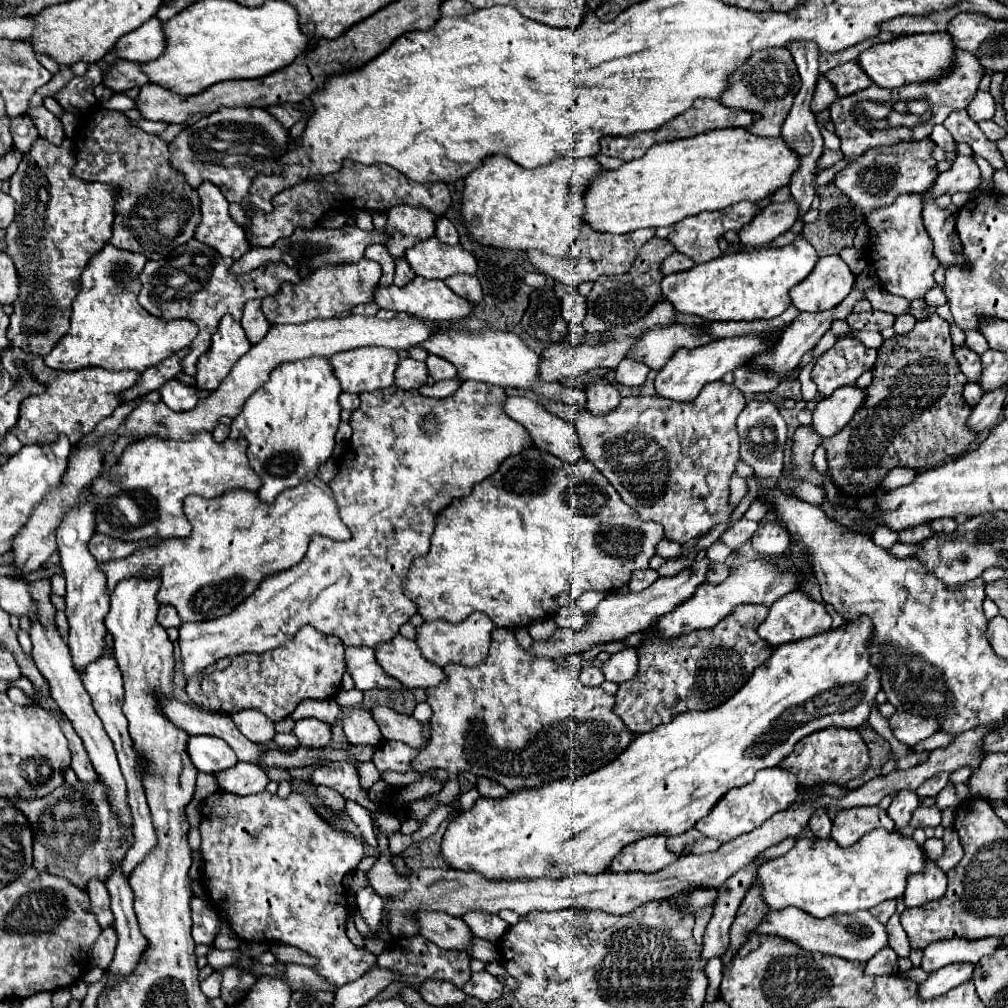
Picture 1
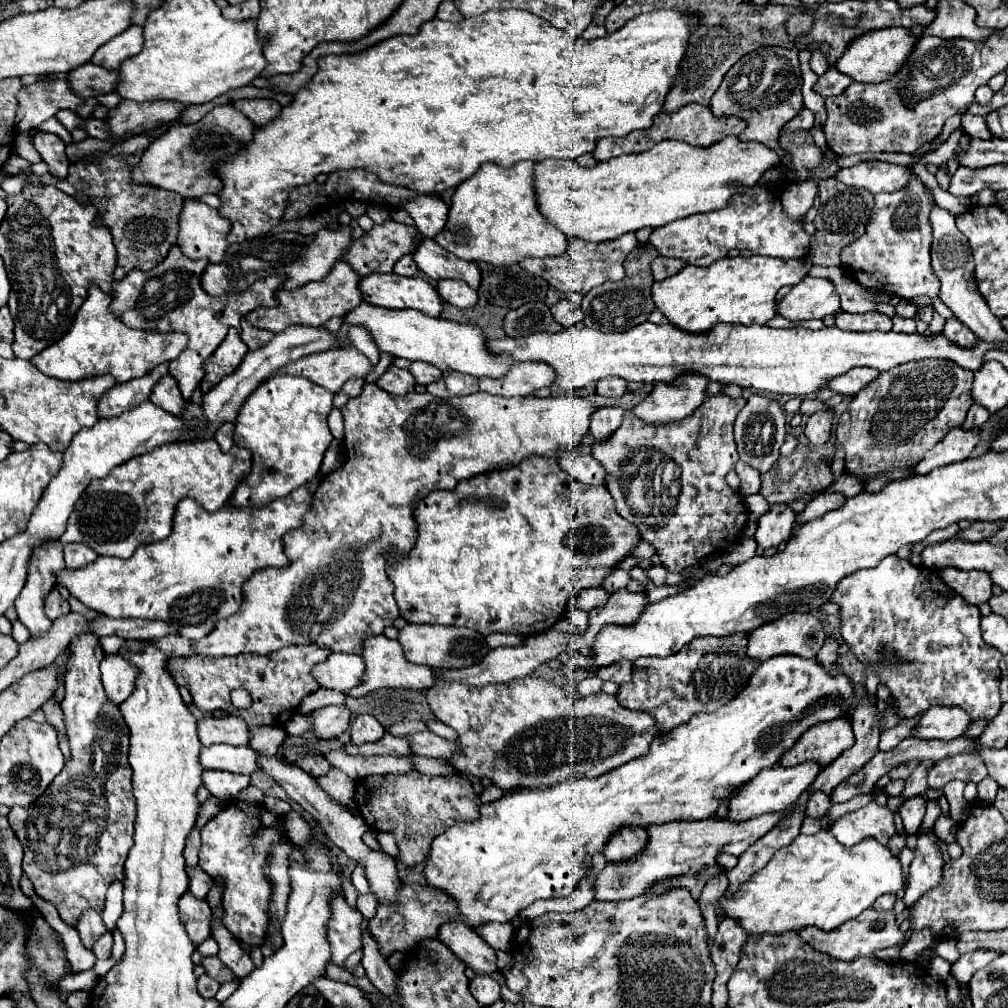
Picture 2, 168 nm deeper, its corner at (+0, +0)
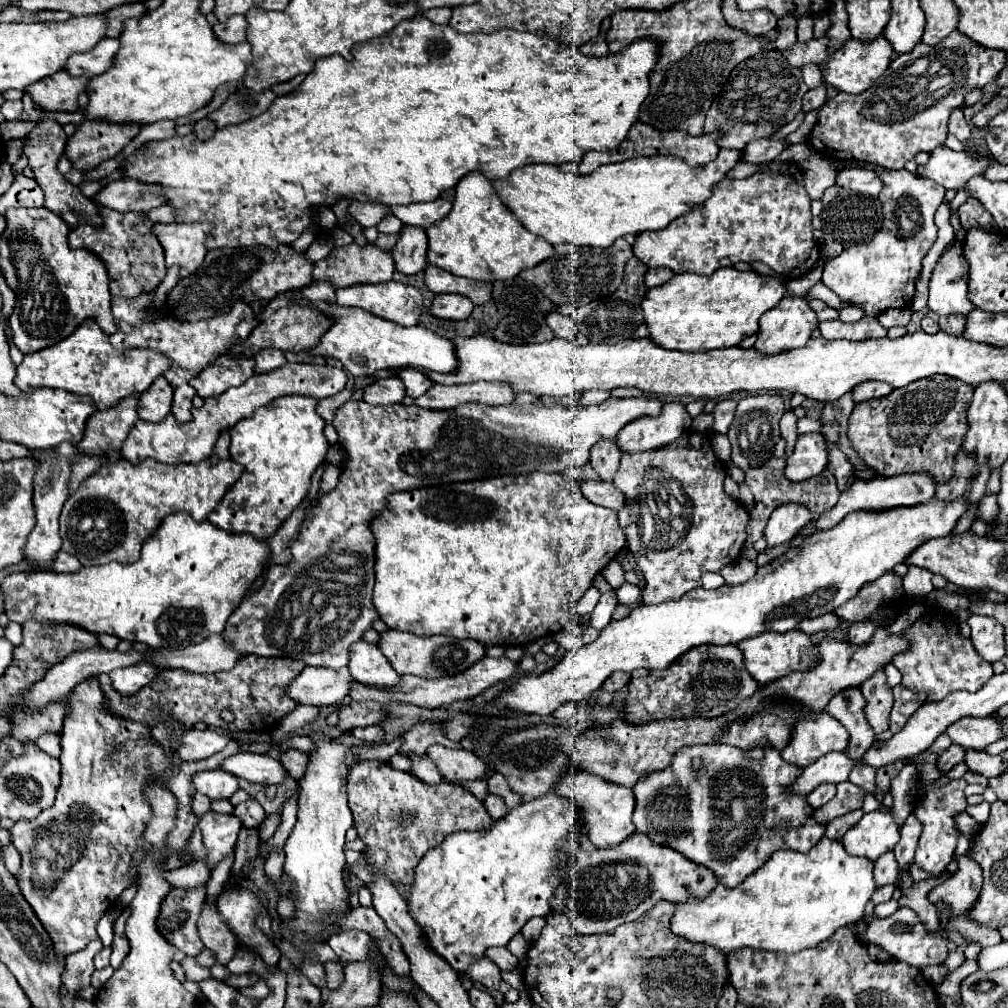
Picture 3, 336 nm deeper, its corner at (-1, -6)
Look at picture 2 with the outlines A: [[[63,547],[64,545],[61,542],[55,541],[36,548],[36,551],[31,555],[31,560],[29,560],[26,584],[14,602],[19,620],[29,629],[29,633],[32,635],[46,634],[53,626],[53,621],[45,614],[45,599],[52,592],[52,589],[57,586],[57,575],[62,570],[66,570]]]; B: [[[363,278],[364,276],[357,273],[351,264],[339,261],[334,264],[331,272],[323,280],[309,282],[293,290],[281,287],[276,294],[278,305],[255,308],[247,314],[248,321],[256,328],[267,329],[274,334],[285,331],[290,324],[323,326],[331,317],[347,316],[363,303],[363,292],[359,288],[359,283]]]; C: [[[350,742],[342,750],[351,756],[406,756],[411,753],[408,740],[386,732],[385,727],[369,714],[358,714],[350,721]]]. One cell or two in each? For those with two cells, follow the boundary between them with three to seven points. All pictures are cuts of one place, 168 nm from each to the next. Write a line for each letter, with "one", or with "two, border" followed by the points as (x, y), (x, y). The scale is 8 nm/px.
A: one
B: one
C: two, border (385, 731), (375, 741), (357, 744), (352, 743), (350, 740)

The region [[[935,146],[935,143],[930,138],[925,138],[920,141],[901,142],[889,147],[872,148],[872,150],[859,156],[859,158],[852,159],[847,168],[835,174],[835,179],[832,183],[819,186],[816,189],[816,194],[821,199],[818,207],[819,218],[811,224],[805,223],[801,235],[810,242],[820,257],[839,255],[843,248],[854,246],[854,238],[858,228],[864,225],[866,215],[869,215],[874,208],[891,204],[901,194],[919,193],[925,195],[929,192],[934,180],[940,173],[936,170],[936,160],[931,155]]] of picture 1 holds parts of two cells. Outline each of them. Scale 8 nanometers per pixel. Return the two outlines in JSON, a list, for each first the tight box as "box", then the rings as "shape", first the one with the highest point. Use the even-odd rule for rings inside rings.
[{"box":[833,138,940,215],"shape":[[[925,138],[889,147],[872,148],[859,158],[852,159],[847,168],[837,172],[833,183],[851,202],[863,209],[864,215],[869,215],[878,206],[891,204],[901,194],[925,195],[940,173],[936,170],[936,160],[931,155],[935,146],[930,138]]]},{"box":[801,182,866,256],"shape":[[[833,182],[819,186],[816,189],[816,194],[821,199],[818,207],[819,218],[811,224],[805,223],[801,235],[815,248],[818,256],[839,255],[843,248],[854,246],[856,232],[858,232],[861,225],[864,225],[866,215],[864,215],[863,209],[851,202],[851,199],[843,194]]]}]

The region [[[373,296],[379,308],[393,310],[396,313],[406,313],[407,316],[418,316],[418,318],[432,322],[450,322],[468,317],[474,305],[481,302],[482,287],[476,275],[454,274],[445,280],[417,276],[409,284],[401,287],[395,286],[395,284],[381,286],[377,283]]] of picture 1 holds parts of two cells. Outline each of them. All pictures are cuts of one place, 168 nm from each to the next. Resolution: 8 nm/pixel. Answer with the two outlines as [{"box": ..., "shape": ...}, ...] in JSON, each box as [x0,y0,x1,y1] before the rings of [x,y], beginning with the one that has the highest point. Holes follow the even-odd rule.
[{"box":[443,274,482,305],"shape":[[[454,274],[443,280],[450,291],[460,296],[460,298],[468,300],[473,305],[479,304],[482,299],[482,287],[480,286],[476,275]]]},{"box":[373,276,474,322],"shape":[[[421,276],[414,278],[409,284],[405,286],[381,286],[377,283],[377,287],[373,291],[374,301],[379,305],[379,308],[393,310],[396,313],[406,313],[406,315],[418,316],[425,320],[432,322],[446,321],[450,322],[456,319],[468,317],[474,305],[468,300],[460,298],[445,282],[440,279],[428,279]]]}]

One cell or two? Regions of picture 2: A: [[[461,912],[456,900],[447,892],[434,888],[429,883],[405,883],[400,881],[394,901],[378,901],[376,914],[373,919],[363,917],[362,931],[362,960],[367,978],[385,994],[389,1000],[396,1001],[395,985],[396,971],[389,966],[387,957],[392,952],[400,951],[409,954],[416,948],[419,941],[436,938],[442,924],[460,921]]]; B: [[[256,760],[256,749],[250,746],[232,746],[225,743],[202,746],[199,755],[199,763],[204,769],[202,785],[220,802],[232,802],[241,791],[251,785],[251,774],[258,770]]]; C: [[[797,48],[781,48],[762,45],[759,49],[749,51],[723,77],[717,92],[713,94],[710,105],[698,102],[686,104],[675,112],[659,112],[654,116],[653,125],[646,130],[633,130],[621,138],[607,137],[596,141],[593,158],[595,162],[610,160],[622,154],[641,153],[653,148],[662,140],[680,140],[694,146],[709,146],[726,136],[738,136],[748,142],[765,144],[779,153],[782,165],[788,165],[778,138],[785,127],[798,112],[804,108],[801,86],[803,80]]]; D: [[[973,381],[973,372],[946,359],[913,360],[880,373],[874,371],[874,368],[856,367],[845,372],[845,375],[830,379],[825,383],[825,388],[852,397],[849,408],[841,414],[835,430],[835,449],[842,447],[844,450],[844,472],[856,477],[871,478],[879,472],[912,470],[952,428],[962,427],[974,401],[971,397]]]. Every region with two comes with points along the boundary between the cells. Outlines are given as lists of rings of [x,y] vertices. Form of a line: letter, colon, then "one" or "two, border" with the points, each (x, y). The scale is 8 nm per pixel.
A: two, border (370, 919), (368, 930), (379, 945), (380, 953), (386, 957)
B: two, border (204, 770), (221, 769), (250, 775)
C: two, border (710, 105), (710, 110), (715, 115), (734, 115), (744, 121), (745, 127), (738, 136)
D: two, border (880, 373), (866, 384), (852, 397)

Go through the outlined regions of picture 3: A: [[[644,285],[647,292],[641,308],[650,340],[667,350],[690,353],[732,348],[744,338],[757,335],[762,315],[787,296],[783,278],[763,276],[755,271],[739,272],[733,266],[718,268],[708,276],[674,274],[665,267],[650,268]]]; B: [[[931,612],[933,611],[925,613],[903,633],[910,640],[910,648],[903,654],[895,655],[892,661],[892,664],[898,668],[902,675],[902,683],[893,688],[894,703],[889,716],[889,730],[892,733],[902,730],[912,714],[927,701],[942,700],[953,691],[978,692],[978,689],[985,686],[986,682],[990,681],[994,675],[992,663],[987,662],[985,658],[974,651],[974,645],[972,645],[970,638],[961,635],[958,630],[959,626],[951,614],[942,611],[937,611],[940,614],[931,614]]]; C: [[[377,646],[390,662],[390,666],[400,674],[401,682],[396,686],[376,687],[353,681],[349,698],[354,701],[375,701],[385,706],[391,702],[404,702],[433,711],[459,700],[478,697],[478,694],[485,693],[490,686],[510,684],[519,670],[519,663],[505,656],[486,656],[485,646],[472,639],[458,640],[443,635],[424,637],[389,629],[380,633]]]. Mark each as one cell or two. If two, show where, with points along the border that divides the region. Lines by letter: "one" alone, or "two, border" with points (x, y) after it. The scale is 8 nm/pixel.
A: two, border (674, 276), (661, 285), (647, 290)
B: two, border (900, 683), (914, 691), (924, 691), (927, 700)
C: two, border (485, 656), (454, 675), (428, 678), (404, 674), (401, 677)

